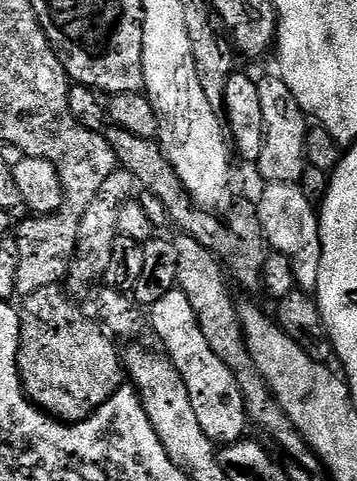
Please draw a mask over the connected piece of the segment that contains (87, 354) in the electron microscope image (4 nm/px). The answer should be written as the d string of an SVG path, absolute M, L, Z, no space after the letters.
M53 284L21 297L18 308L22 389L31 404L68 424L87 420L124 384L124 365L119 349L114 349L115 341L97 319L89 320L73 303L77 304L65 287Z

